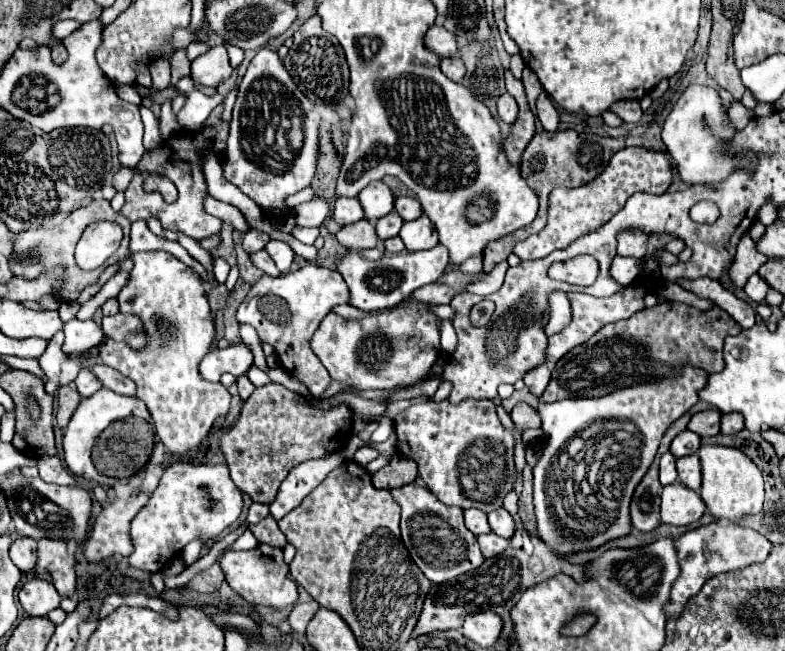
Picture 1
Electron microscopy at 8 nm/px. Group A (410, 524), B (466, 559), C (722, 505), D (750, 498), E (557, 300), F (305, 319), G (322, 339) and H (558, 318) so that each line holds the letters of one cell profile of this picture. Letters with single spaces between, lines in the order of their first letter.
A B
C D
E H
F
G

